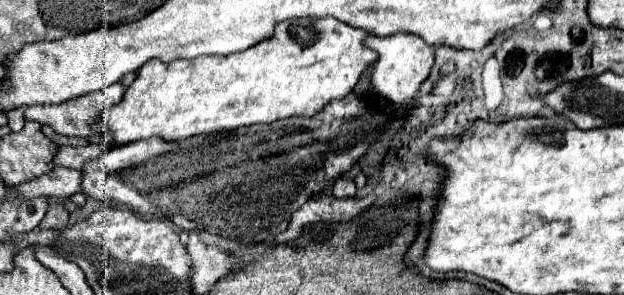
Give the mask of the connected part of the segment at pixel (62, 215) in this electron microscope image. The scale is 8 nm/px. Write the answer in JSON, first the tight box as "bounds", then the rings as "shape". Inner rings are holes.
{"bounds":[40,206,68,228],"shape":[[[50,206],[50,210],[46,212],[44,220],[40,222],[40,228],[66,228],[68,226],[68,212],[62,210],[62,206]]]}

